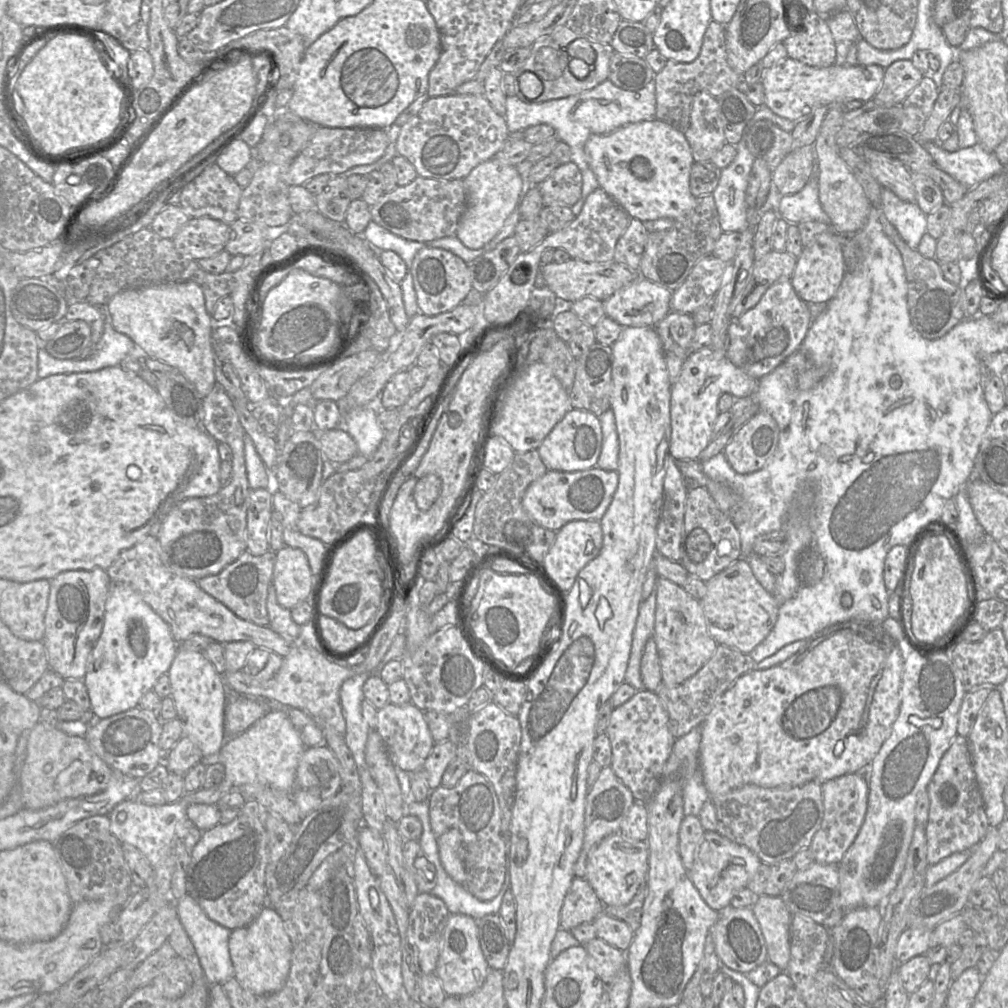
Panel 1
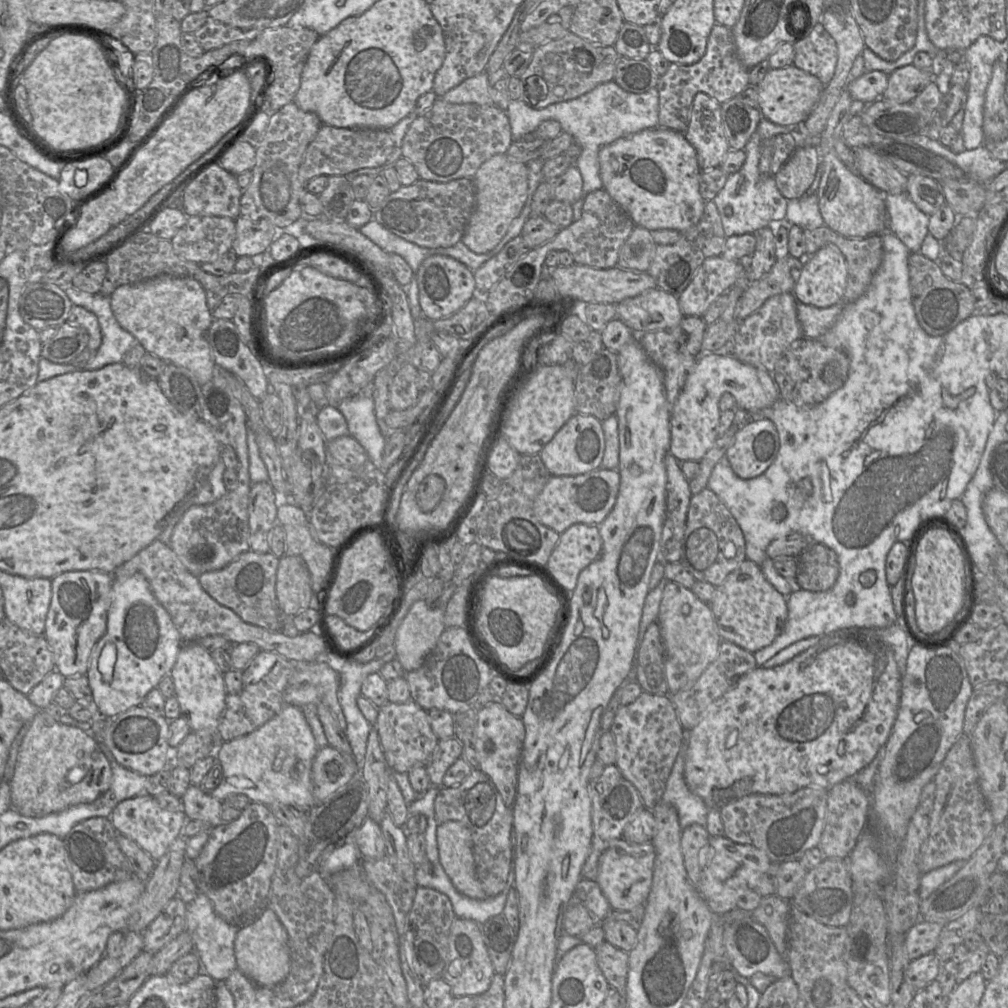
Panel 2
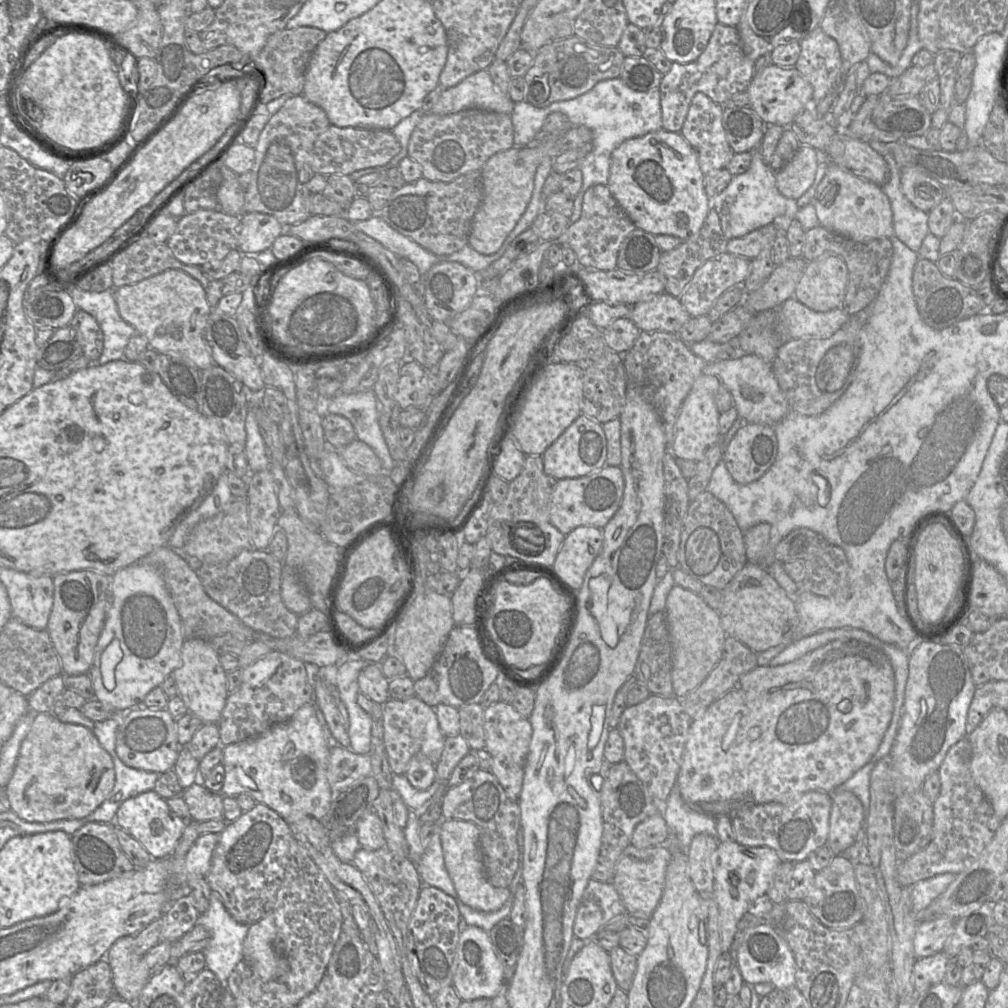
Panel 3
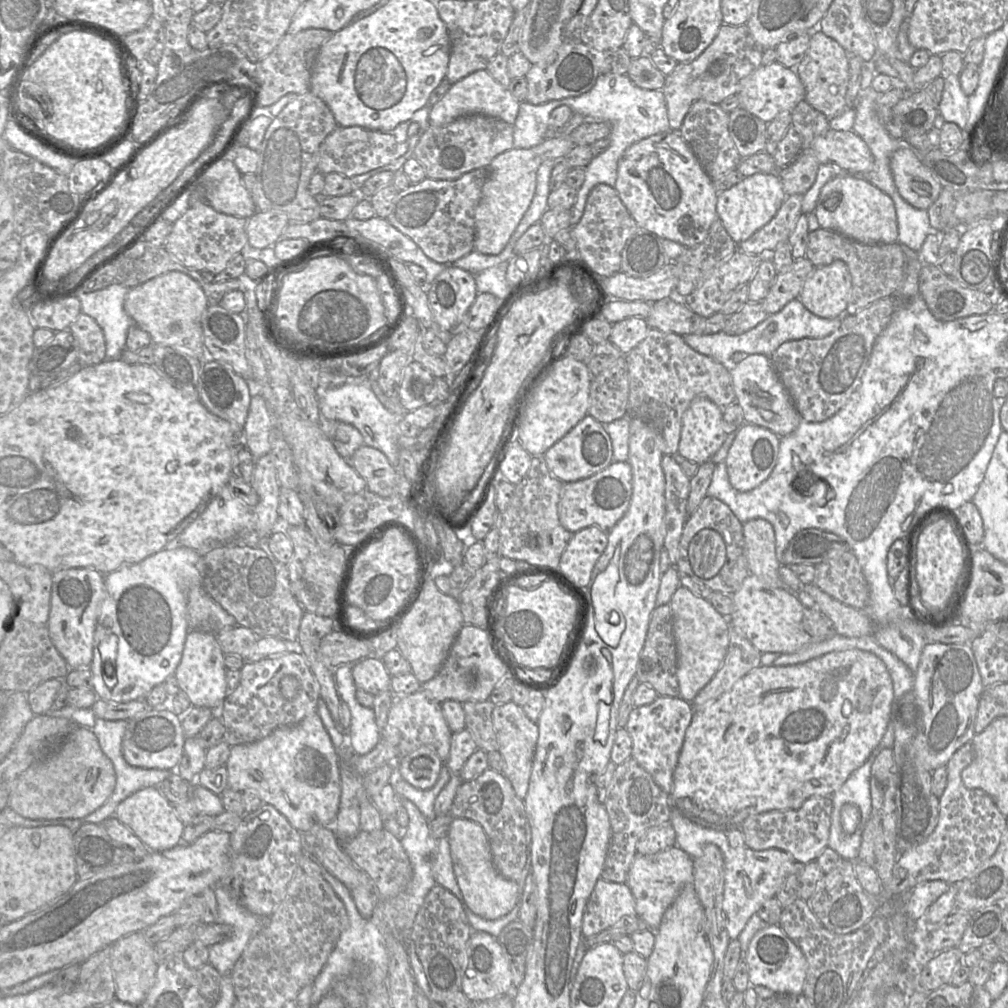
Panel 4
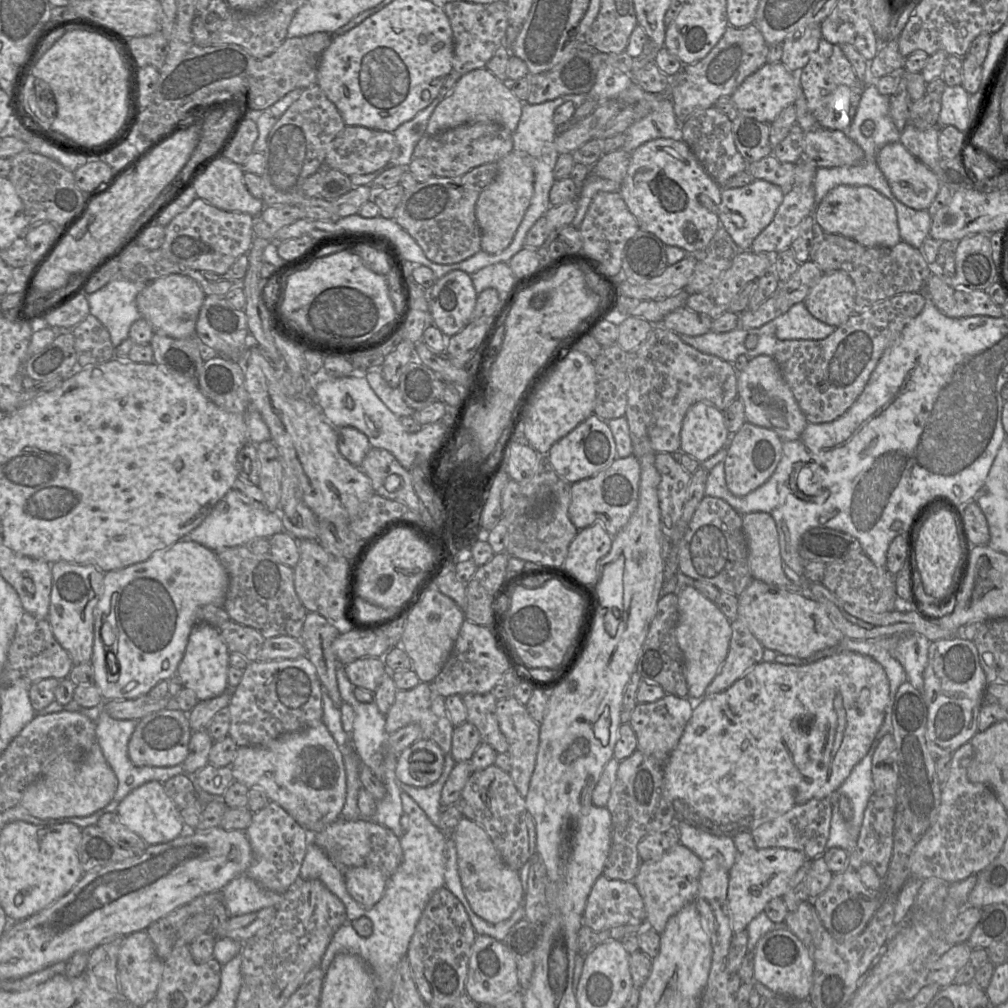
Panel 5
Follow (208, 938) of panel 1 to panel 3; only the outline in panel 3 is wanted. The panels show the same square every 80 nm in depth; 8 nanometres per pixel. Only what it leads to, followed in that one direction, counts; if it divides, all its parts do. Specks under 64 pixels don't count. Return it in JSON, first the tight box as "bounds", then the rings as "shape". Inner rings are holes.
{"bounds":[197,892,249,984],"shape":[[[213,892],[210,897],[209,907],[205,913],[200,914],[197,925],[202,925],[211,934],[209,944],[201,951],[205,956],[206,968],[225,984],[237,963],[243,960],[243,943],[249,925],[234,920],[225,909],[219,895]]]}

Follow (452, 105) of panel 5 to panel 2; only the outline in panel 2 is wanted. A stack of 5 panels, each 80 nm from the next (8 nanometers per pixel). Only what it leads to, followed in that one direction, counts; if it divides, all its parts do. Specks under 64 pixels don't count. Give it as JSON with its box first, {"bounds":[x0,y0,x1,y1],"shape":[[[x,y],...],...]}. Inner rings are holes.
{"bounds":[441,72,494,105],"shape":[[[486,72],[465,79],[441,98],[451,104],[494,105],[489,93],[488,73]]]}

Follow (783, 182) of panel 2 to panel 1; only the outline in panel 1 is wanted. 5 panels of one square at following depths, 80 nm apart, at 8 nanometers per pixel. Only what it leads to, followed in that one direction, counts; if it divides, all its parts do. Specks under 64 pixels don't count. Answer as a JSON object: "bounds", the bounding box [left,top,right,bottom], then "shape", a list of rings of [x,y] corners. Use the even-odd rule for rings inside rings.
{"bounds":[772,146,814,196],"shape":[[[814,146],[792,149],[772,173],[772,183],[782,196],[800,192],[811,179]]]}

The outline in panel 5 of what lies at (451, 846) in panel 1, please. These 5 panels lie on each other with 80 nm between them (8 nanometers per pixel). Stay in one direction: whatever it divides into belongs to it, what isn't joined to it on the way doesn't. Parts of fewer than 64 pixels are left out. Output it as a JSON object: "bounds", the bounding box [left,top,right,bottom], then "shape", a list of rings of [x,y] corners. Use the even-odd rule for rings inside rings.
{"bounds":[446,817,524,924],"shape":[[[463,817],[453,831],[446,834],[455,843],[461,884],[473,912],[492,924],[508,919],[524,899],[519,871],[502,860],[485,829],[475,821]]]}

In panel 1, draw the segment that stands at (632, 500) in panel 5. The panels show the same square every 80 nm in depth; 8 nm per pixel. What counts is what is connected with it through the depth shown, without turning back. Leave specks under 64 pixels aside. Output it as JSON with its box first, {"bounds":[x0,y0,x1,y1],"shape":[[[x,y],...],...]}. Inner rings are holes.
{"bounds":[522,467,618,532],"shape":[[[598,467],[575,472],[548,470],[528,486],[522,505],[535,523],[557,532],[572,520],[600,521],[612,502],[618,482],[617,471],[606,471]]]}

